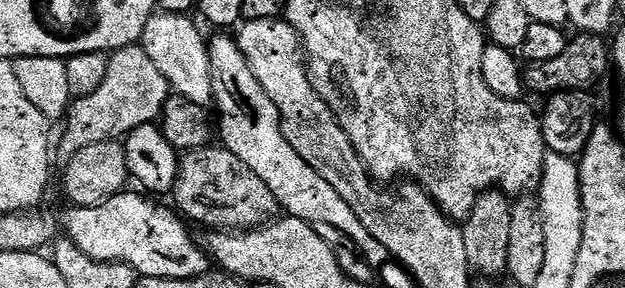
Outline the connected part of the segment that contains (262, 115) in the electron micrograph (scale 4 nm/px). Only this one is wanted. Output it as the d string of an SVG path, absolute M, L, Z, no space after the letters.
M217 35L217 37L208 42L209 62L211 63L211 75L213 76L213 91L215 94L215 110L217 117L221 120L221 141L224 148L229 149L267 187L271 187L271 195L281 204L282 210L288 216L295 219L303 219L308 225L322 227L326 225L329 229L334 229L337 233L342 233L367 260L373 265L381 265L384 261L390 260L387 247L359 223L359 215L347 207L347 202L339 196L339 191L315 171L287 143L287 139L281 130L281 116L277 110L277 104L263 91L259 79L255 79L255 71L251 71L251 63L239 51L236 40L229 35Z

